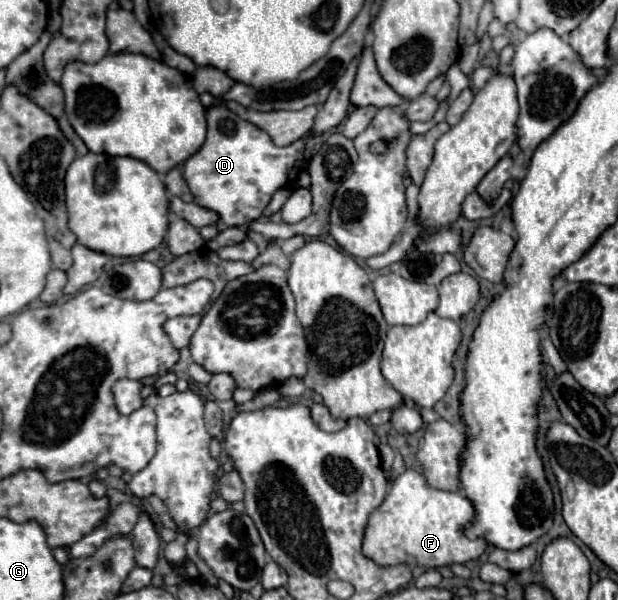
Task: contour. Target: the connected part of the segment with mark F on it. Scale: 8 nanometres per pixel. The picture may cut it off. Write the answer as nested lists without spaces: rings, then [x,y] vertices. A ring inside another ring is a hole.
[[[409,468],[401,476],[397,476],[379,508],[375,508],[369,516],[369,522],[365,526],[363,534],[363,546],[361,552],[365,558],[373,560],[379,566],[395,566],[395,564],[411,564],[413,566],[425,566],[425,568],[443,568],[453,564],[465,564],[471,560],[477,560],[485,550],[485,540],[469,540],[463,534],[463,528],[473,520],[473,504],[461,494],[461,492],[443,492],[427,486],[425,476]]]

